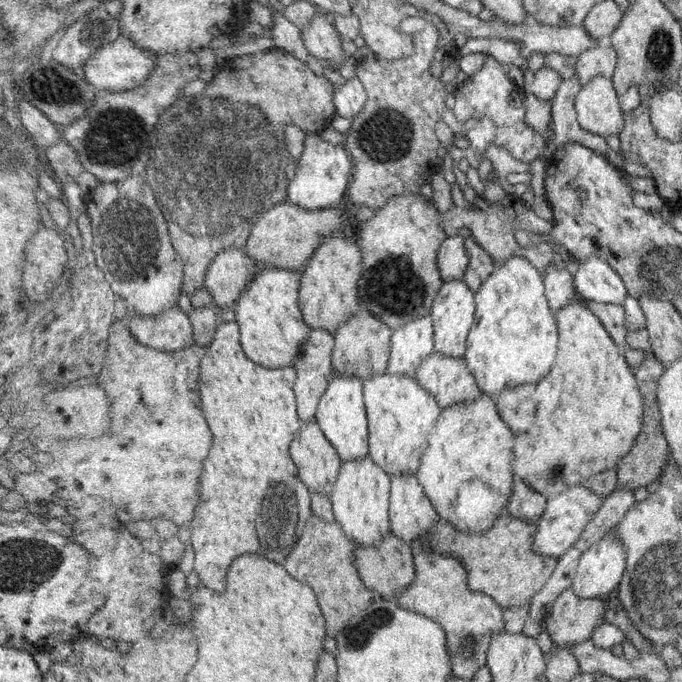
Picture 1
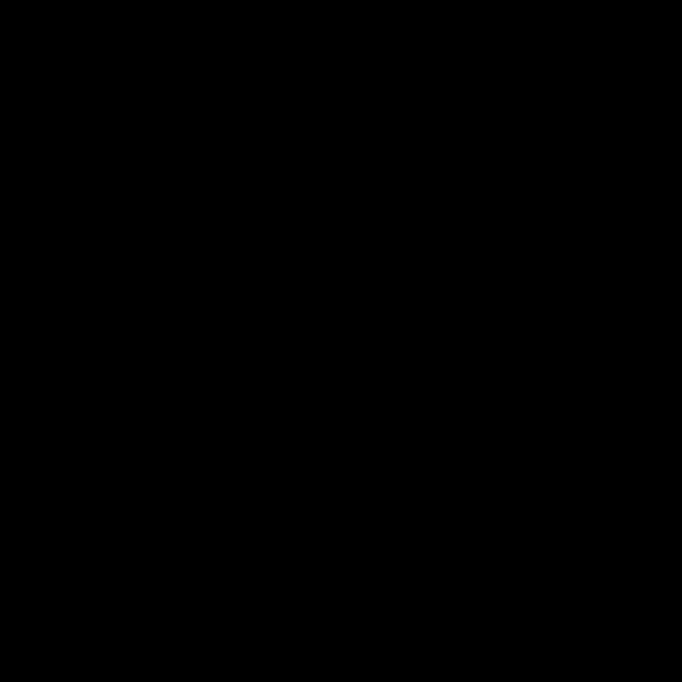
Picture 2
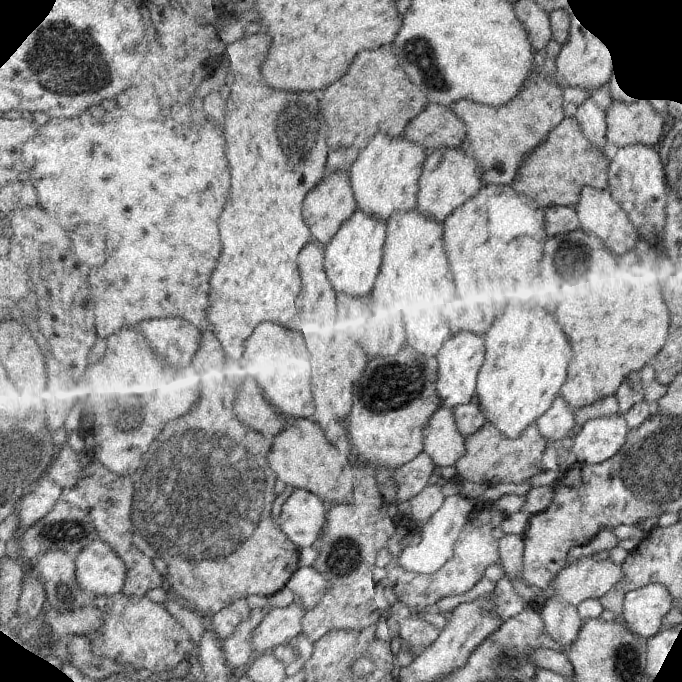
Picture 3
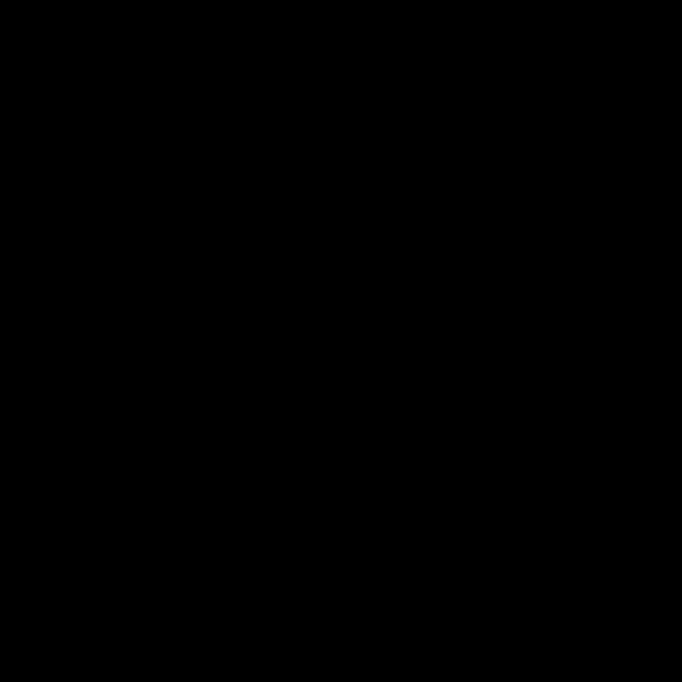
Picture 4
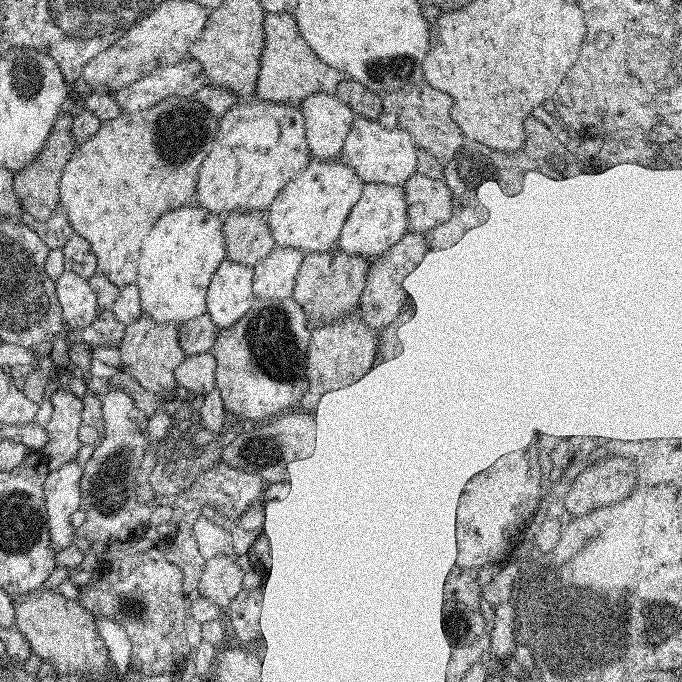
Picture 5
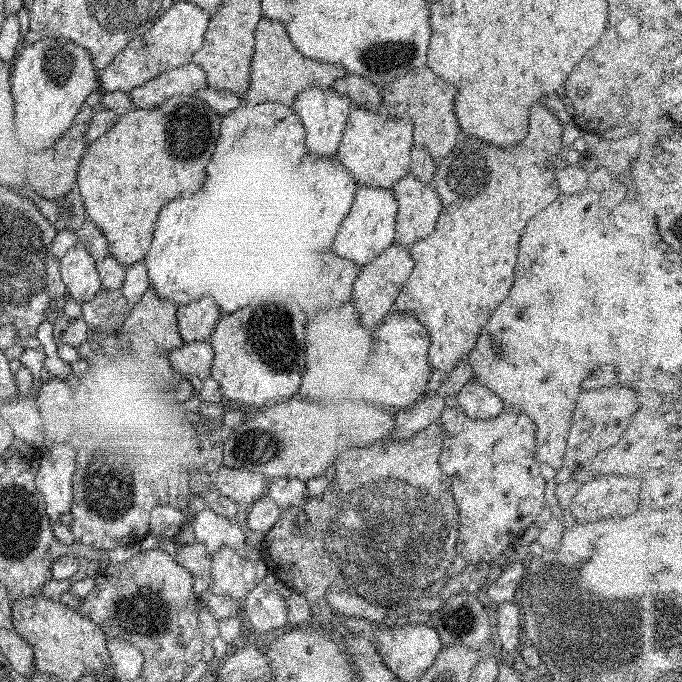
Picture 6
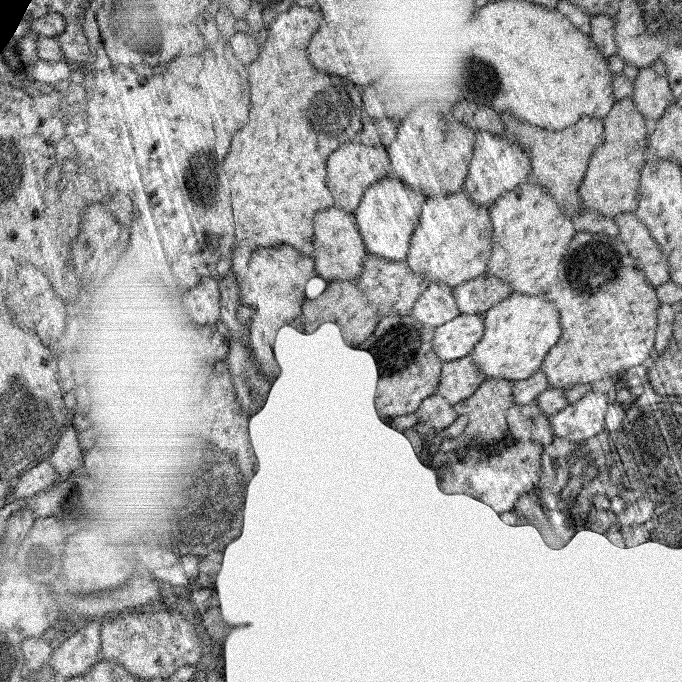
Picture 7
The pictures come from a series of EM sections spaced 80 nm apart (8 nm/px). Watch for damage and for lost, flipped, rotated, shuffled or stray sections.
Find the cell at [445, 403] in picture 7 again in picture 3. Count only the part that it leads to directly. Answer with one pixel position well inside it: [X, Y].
[446, 444]

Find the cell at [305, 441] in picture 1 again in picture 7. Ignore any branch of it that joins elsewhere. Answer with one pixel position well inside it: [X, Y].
[353, 168]

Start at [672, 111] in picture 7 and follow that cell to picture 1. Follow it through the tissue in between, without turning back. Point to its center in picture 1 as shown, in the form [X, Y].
[572, 619]

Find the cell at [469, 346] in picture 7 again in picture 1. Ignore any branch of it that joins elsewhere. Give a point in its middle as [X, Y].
[454, 311]

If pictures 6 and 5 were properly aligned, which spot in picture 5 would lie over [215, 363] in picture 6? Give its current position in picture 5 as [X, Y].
[216, 370]

